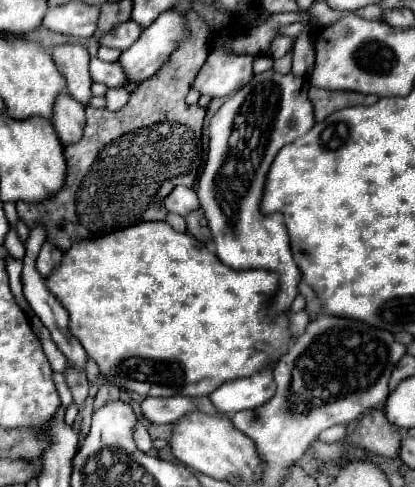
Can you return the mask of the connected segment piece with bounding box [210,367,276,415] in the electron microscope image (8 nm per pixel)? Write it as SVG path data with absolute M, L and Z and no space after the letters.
M264 369L248 379L236 379L230 383L220 385L216 391L210 393L210 401L216 407L216 411L232 415L238 411L254 409L264 405L272 399L276 389L272 369Z

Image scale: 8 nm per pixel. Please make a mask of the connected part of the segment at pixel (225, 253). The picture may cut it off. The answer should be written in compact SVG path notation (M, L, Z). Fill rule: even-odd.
M266 71L230 95L208 123L208 157L198 181L198 199L214 237L216 255L224 265L236 271L266 269L278 273L278 291L270 301L268 315L290 311L298 295L300 269L292 259L290 237L280 213L262 215L260 201L266 173L276 153L294 139L308 133L314 125L312 105L308 101L308 83L292 73L280 75Z

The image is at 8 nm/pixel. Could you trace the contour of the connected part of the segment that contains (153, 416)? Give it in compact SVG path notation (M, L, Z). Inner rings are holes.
M148 397L140 403L140 409L150 423L160 425L178 421L182 415L194 411L196 403L190 397L164 397L164 399Z

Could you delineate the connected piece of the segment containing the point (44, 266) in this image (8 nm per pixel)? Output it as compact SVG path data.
M46 241L46 243L42 245L42 251L40 251L38 261L36 261L36 267L38 267L40 275L42 275L42 277L48 277L50 271L56 267L56 263L58 263L60 259L62 259L62 251L56 249L50 241Z

